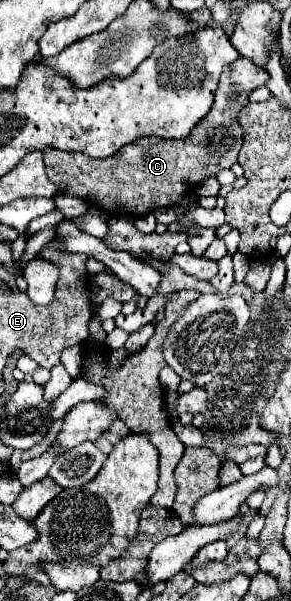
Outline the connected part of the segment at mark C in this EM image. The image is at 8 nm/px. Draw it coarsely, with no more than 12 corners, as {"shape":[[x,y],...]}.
{"shape":[[237,58],[187,138],[109,158],[45,148],[61,194],[111,218],[173,206],[231,168],[269,74]]}

